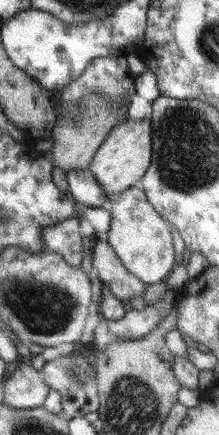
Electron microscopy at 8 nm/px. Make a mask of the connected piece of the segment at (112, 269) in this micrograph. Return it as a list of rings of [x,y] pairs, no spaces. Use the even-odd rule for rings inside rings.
[[[95,238],[93,240],[93,247],[88,258],[87,266],[93,266],[97,269],[102,285],[110,285],[112,294],[121,301],[124,299],[130,300],[132,297],[135,297],[135,295],[143,295],[145,288],[147,288],[147,285],[143,284],[141,280],[122,265],[122,261],[119,260],[114,248],[107,243],[106,239],[101,240]]]

